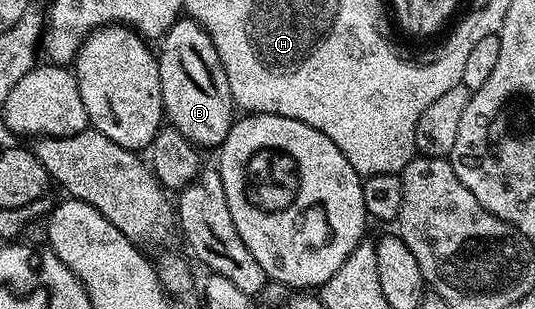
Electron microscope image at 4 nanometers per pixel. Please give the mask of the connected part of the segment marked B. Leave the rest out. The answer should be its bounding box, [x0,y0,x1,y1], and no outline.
[155,16,235,148]

